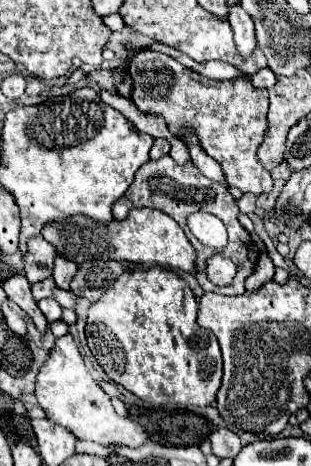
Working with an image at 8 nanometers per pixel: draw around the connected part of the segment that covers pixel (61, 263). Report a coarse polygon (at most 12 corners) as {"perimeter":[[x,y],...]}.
{"perimeter":[[63,255],[55,259],[53,279],[61,289],[79,271],[79,263]]}

